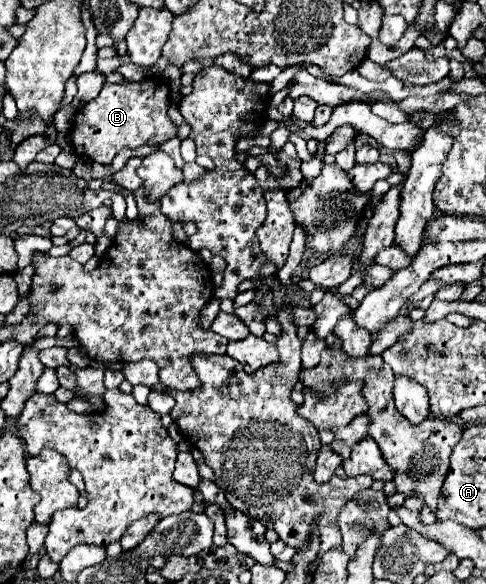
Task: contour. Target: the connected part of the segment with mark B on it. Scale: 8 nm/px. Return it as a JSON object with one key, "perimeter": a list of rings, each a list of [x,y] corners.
{"perimeter":[[[153,76],[141,82],[103,84],[101,94],[77,110],[73,126],[69,130],[71,148],[75,154],[93,162],[109,166],[119,150],[135,150],[143,144],[161,144],[177,136],[177,126],[167,116],[169,108],[169,84]]]}

